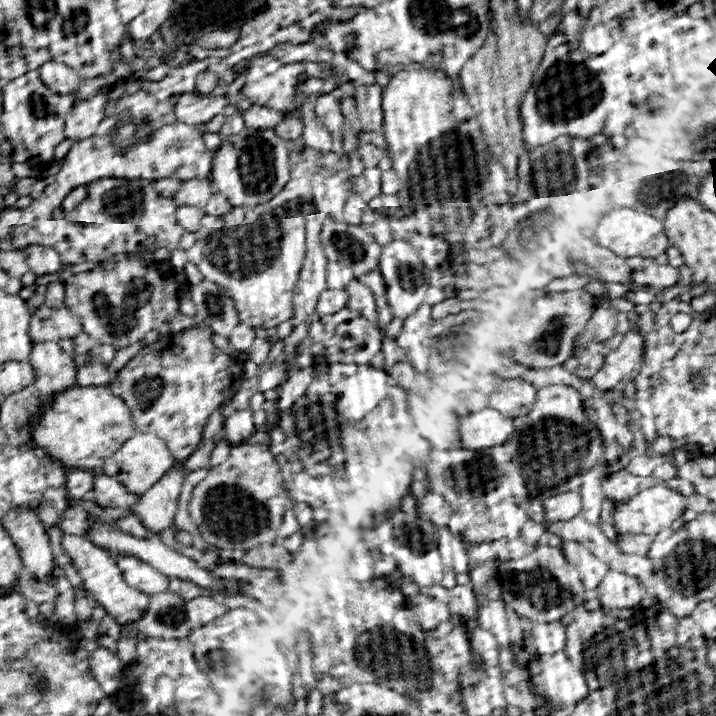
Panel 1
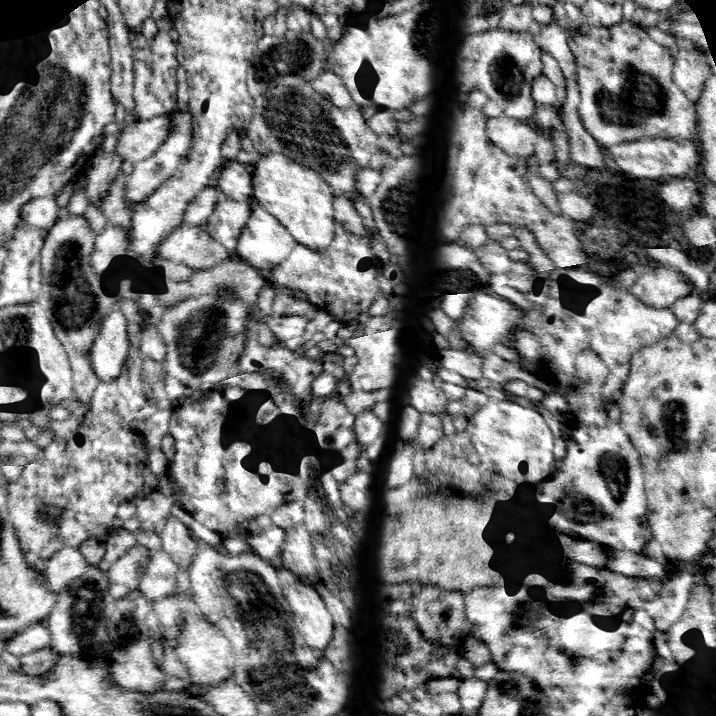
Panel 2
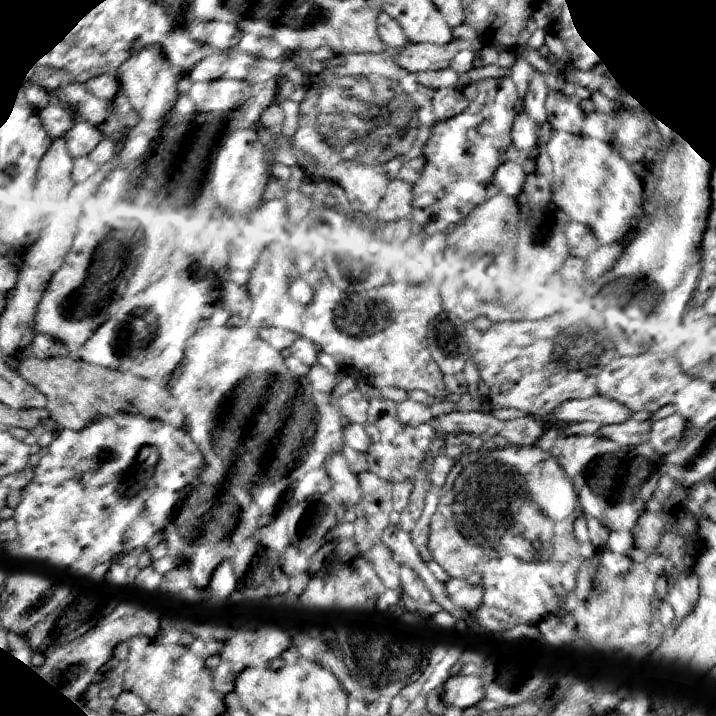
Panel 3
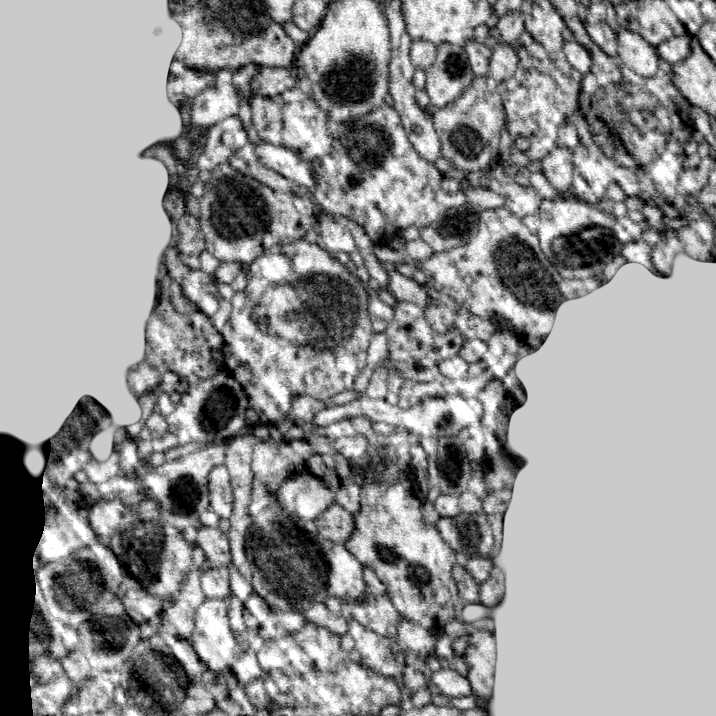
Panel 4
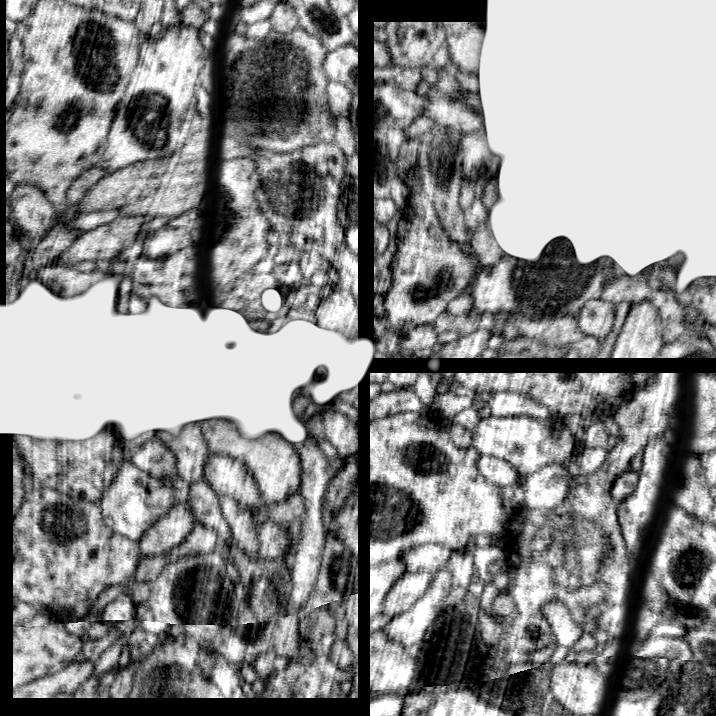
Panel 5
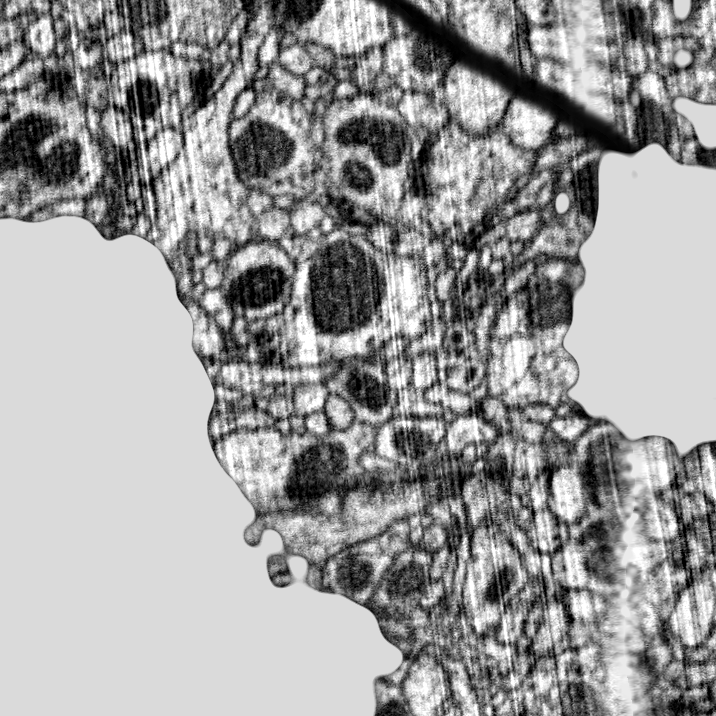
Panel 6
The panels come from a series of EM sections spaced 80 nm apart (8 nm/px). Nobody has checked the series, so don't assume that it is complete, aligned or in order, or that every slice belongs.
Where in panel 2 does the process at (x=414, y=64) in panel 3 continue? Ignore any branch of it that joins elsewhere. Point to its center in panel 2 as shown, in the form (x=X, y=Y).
(x=515, y=139)

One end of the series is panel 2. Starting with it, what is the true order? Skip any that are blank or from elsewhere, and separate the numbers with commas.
2, 6, 1, 5, 4, 3

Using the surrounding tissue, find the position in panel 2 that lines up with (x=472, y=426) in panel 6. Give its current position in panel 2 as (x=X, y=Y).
(x=343, y=493)

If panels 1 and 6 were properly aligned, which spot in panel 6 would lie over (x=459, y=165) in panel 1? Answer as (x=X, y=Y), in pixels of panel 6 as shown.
(x=316, y=488)

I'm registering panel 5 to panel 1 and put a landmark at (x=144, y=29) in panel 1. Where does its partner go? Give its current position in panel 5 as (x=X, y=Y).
(x=459, y=569)

